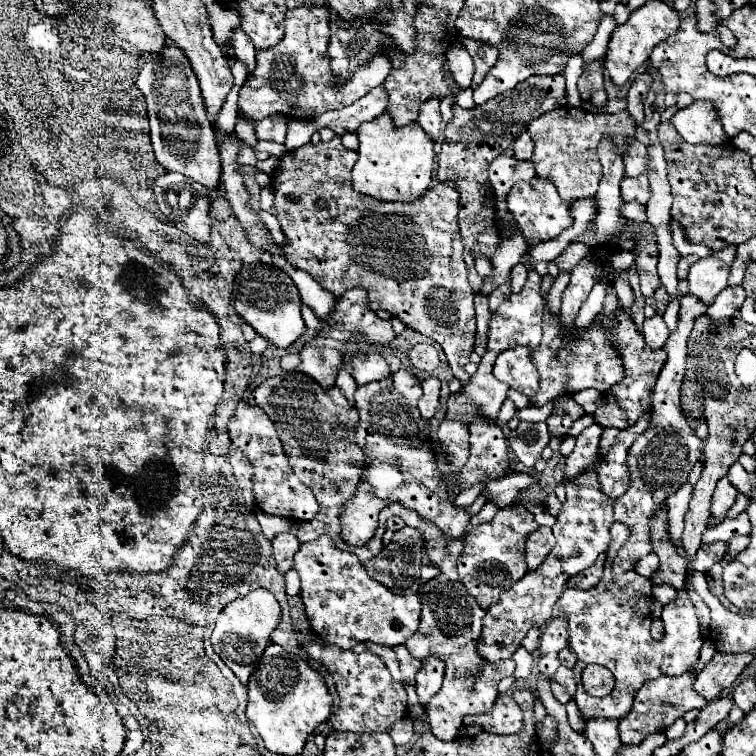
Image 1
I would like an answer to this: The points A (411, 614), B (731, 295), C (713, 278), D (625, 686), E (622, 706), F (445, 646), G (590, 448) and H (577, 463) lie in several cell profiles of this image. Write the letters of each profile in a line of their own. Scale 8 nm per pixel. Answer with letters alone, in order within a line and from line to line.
A
B
C
D E
F
G H

